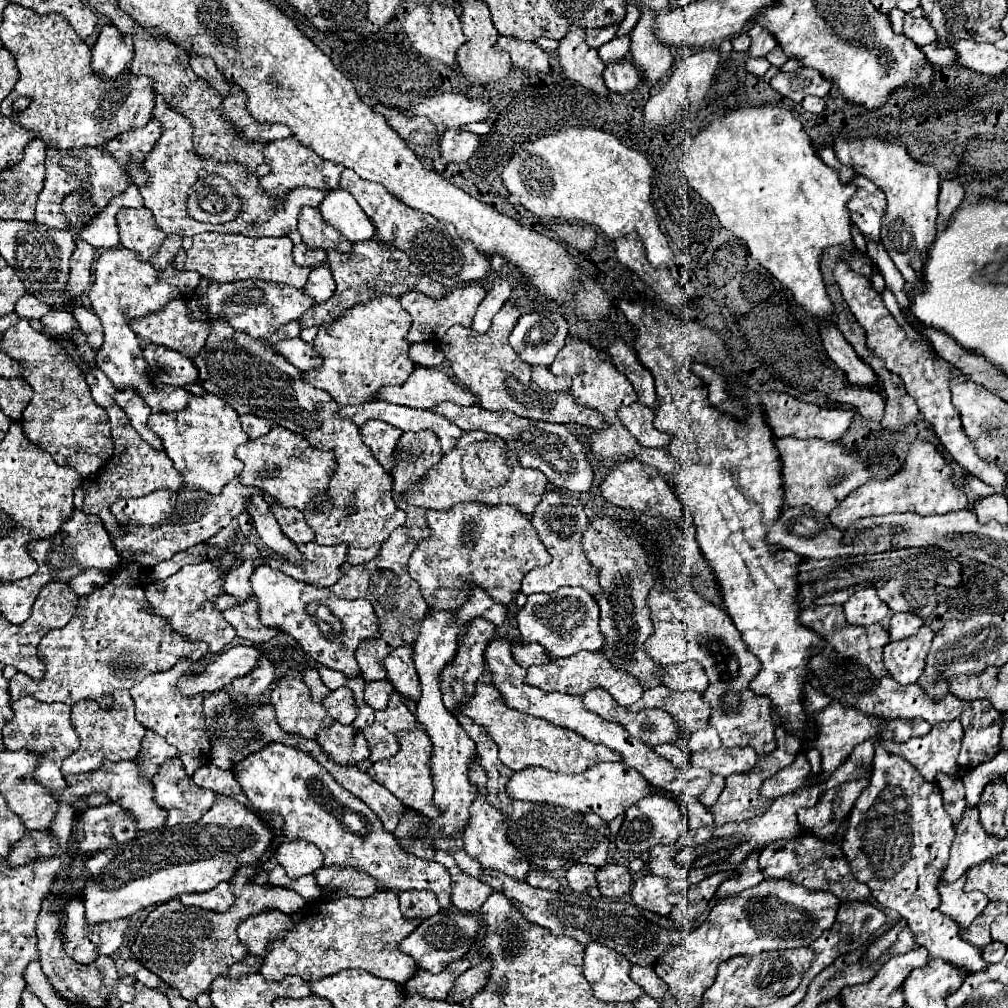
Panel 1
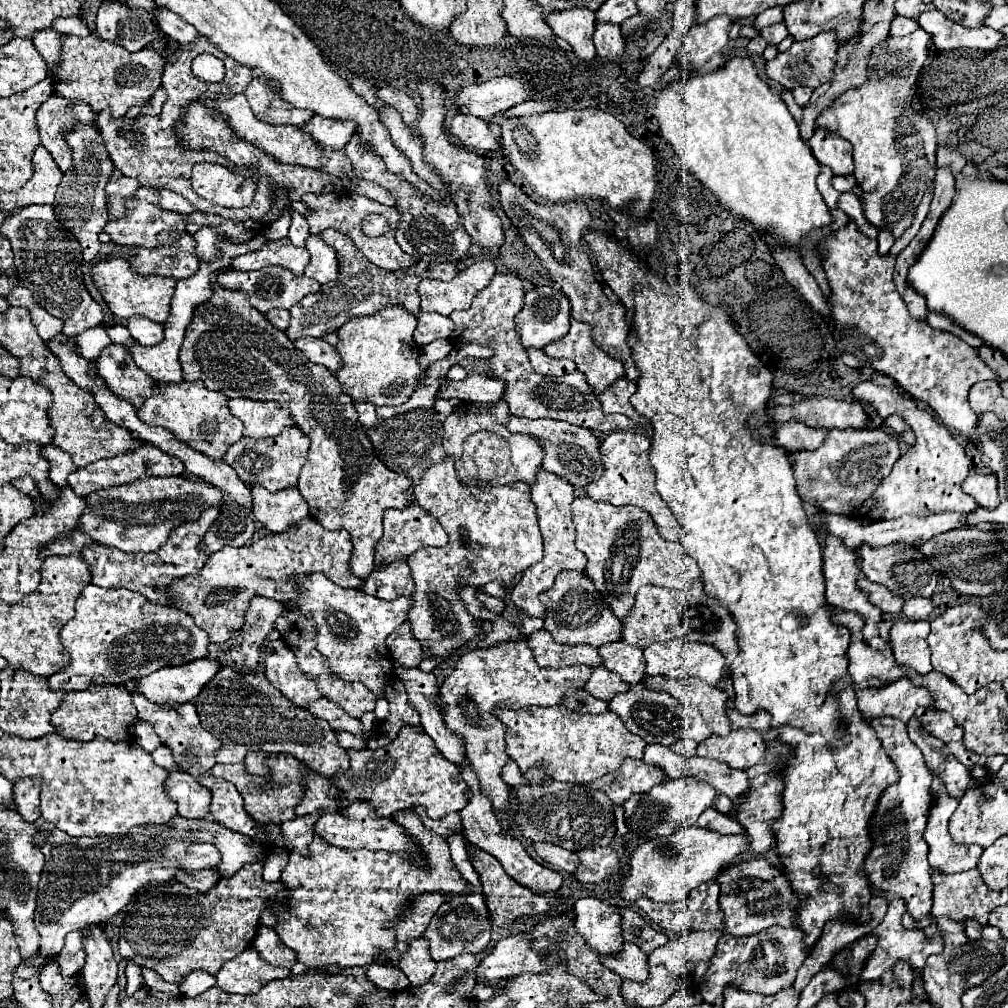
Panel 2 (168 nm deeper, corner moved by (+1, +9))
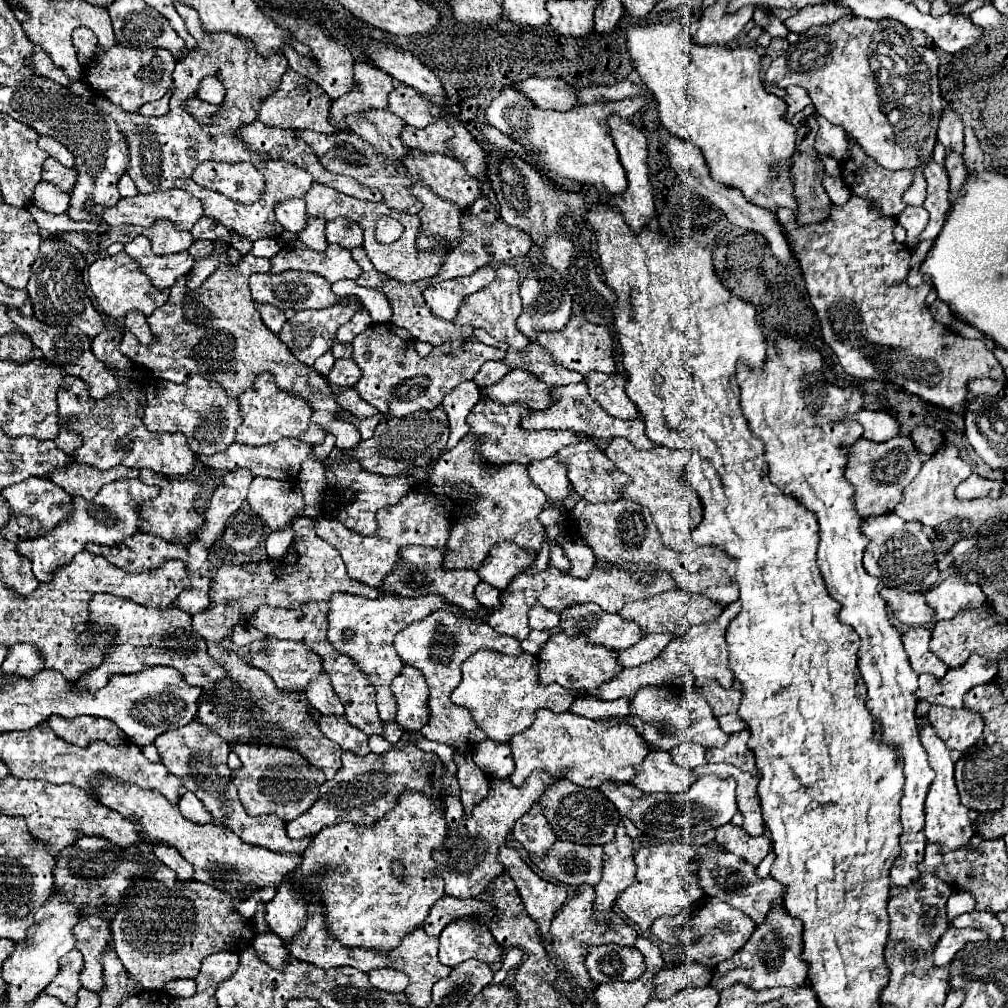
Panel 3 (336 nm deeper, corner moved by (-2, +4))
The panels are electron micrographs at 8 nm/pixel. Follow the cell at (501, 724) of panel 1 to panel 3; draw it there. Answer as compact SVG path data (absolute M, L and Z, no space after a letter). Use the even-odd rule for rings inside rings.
M549 709L535 713L533 725L511 739L511 749L515 771L509 775L509 779L513 785L523 785L525 779L537 769L543 769L551 775L563 773L565 779L581 787L599 787L605 781L633 783L635 767L647 755L643 737L637 735L631 725L609 725L607 721L593 721L569 711L553 713Z

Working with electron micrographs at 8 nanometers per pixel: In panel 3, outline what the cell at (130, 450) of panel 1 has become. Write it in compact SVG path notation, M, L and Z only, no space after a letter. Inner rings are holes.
M73 461L71 467L65 467L65 471L53 471L53 475L49 475L49 479L65 489L69 495L81 497L93 497L103 485L127 477L139 477L139 471L123 465L111 467L109 471L97 471L95 467L85 467L85 463L77 461Z

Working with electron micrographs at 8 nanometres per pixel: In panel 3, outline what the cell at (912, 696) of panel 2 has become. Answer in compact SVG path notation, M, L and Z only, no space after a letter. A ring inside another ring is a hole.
M969 655L965 665L949 669L941 679L923 673L919 677L921 687L917 691L917 697L925 699L931 705L961 709L965 691L973 689L975 685L993 681L995 675L997 675L997 661L987 661L979 655Z

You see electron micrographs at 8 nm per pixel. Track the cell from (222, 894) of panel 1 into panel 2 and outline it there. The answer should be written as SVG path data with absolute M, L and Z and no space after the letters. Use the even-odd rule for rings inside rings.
M202 870L202 872L196 872L196 874L186 874L186 872L178 872L176 874L176 880L182 882L184 886L192 888L192 890L198 890L198 892L206 892L206 890L212 890L216 884L218 884L218 874L214 874L214 870Z

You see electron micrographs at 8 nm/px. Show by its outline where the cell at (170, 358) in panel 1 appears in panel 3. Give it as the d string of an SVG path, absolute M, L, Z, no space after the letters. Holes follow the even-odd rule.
M129 311L129 315L125 315L125 329L131 331L139 339L139 343L143 343L143 345L153 341L147 317L141 315L141 311Z

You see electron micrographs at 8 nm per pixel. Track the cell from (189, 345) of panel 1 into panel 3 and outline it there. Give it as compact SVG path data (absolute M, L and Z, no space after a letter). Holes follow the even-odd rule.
M125 251L109 257L99 257L89 267L89 287L95 295L95 301L99 303L101 311L111 317L125 317L129 311L141 311L143 315L151 315L157 307L167 303L169 291L159 291L149 283L149 277L139 271L137 261L129 257Z

